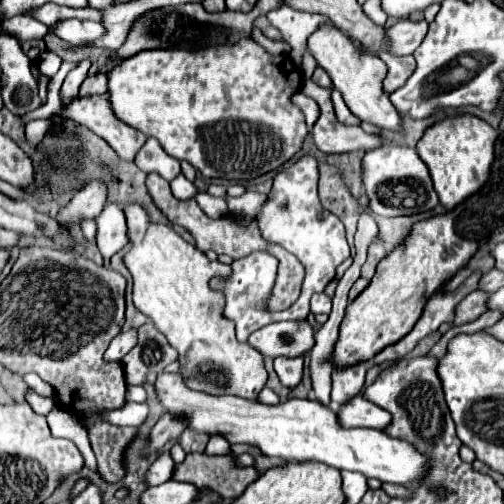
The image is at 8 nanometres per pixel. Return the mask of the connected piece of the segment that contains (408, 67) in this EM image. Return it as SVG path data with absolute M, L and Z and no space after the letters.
M380 52L378 54L386 66L388 66L388 76L384 78L384 92L394 92L398 86L402 86L410 74L416 68L416 60L414 56L390 56L390 52Z

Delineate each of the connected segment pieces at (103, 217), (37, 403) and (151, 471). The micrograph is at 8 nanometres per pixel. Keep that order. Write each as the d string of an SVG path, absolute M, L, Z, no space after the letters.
M106 204L102 214L96 218L98 234L96 244L100 248L100 254L108 260L112 254L122 250L128 242L126 236L126 218L120 204Z
M26 390L24 398L26 398L26 402L34 408L34 412L38 412L38 414L48 414L48 412L54 408L54 402L52 402L52 400L48 400L46 396L36 394L34 390Z
M164 450L148 468L148 472L144 474L144 484L148 486L158 486L162 482L166 482L172 476L172 468L174 468L174 460L170 456L170 450Z

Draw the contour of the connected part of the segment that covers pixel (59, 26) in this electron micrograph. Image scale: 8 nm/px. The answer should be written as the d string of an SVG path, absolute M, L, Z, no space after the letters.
M70 18L70 20L60 20L60 22L52 24L52 26L48 26L48 30L50 30L54 36L58 36L58 38L62 38L62 40L74 44L74 46L94 42L96 38L100 38L100 36L104 34L104 28L102 28L100 22L74 20L74 18Z

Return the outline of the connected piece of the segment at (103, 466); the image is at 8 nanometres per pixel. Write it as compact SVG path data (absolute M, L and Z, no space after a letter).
M96 418L88 428L90 446L98 458L98 472L108 484L116 484L126 476L124 452L128 444L136 438L138 428L112 426L106 420Z

